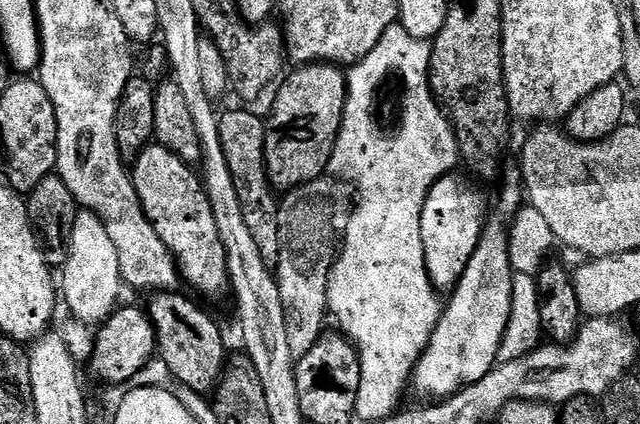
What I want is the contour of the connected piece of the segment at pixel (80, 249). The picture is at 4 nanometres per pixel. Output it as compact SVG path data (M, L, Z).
M77 212L68 244L68 261L62 266L62 301L80 321L89 321L93 327L108 320L118 308L122 282L118 267L118 250L115 249L106 227L96 213Z

